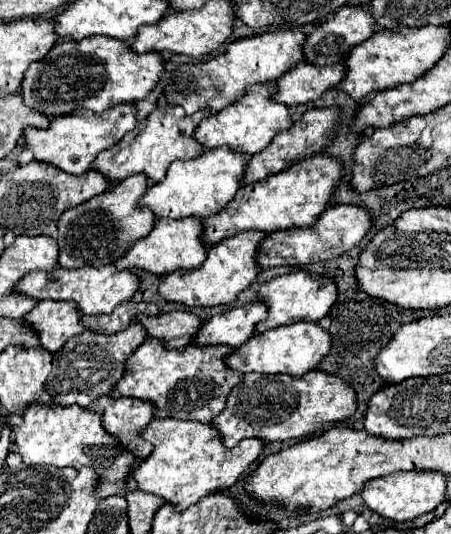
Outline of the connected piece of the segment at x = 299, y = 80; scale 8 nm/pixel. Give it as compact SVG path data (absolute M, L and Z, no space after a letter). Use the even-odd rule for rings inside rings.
M309 62L297 64L277 80L275 100L297 106L319 100L327 90L337 88L347 76L345 64L335 66L311 66Z

